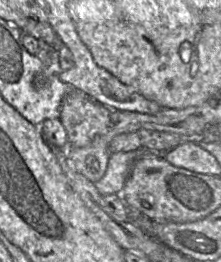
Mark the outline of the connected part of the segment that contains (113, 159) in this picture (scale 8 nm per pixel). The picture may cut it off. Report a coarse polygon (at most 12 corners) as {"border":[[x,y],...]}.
{"border":[[142,147],[111,154],[95,187],[102,196],[119,194],[138,160],[166,153]]}

